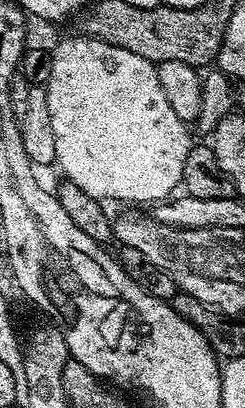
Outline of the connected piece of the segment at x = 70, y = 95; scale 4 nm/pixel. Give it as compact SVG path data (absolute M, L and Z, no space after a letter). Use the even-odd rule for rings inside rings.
M75 33L71 39L59 38L53 53L52 77L48 77L44 86L48 97L48 113L52 117L52 133L56 133L56 167L63 171L62 175L76 184L84 193L99 201L123 199L126 203L154 205L159 201L169 200L179 190L182 182L184 161L188 161L188 153L192 146L191 128L184 121L180 121L176 113L172 113L172 105L168 105L168 97L164 97L164 89L160 86L157 66L149 63L144 57L136 57L136 53L128 53L128 49L120 49L116 45L99 39L91 39L89 35L81 33Z

